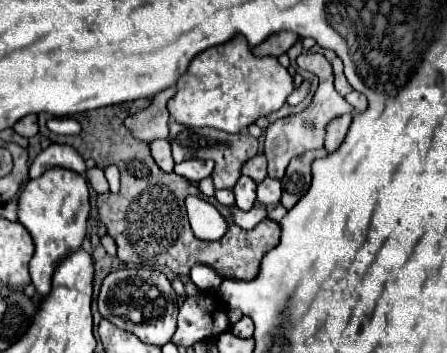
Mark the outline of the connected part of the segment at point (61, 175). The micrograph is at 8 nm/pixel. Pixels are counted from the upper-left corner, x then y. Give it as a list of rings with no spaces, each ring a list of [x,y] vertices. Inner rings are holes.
[[[48,170],[36,180],[28,180],[18,200],[18,222],[30,232],[36,252],[30,260],[30,276],[40,296],[46,296],[52,286],[56,264],[70,252],[82,246],[86,236],[86,220],[90,212],[88,182],[82,174],[72,170]]]

